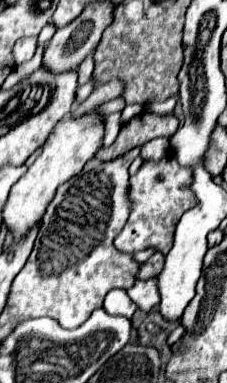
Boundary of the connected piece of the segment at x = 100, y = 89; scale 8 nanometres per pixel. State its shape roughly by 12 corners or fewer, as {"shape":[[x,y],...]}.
{"shape":[[121,79],[99,83],[77,107],[75,115],[119,97],[125,91]]}

